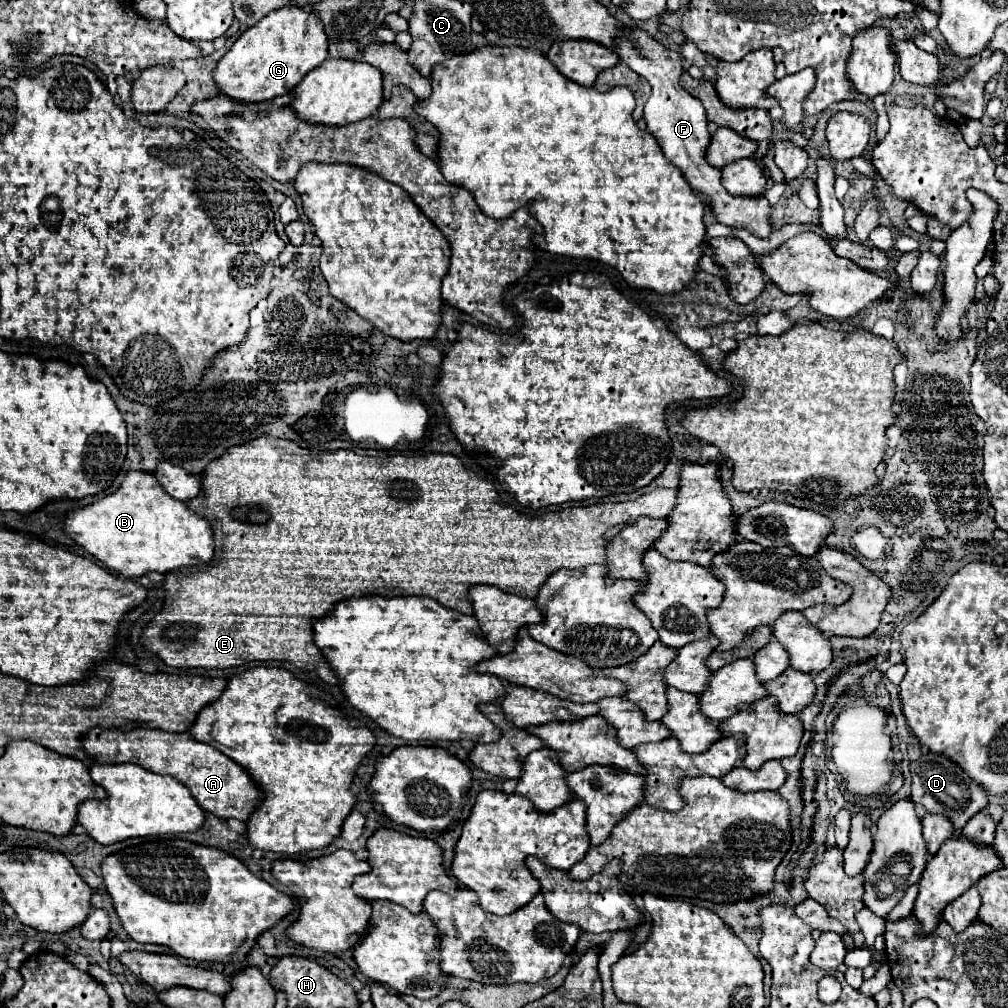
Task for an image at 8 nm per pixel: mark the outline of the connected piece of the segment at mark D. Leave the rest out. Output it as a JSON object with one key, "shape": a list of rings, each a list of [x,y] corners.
{"shape":[[[925,752],[923,756],[919,756],[919,760],[909,764],[909,770],[913,778],[913,802],[923,804],[927,812],[939,812],[949,816],[955,826],[953,836],[959,836],[965,822],[989,804],[985,788],[981,788],[981,784],[973,784],[973,780],[969,780],[969,776],[965,776],[965,772],[961,772],[961,768],[957,768],[957,764],[953,764],[953,760],[949,760],[947,756]]]}

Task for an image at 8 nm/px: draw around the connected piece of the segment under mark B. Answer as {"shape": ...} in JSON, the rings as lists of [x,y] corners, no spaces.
{"shape":[[[129,470],[113,494],[89,506],[75,508],[63,522],[65,534],[93,554],[107,568],[127,578],[145,572],[169,572],[181,566],[205,564],[213,558],[213,532],[205,518],[187,510],[185,502],[171,498],[149,472]]]}

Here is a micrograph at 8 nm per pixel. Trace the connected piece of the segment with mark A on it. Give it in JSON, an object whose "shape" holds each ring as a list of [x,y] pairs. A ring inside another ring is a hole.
{"shape":[[[91,728],[85,736],[81,736],[81,746],[85,754],[99,764],[133,762],[155,774],[169,774],[181,780],[189,788],[197,804],[205,812],[215,814],[217,818],[237,818],[245,822],[253,812],[257,800],[263,798],[257,784],[253,784],[251,776],[247,776],[247,772],[239,764],[235,764],[219,750],[213,750],[203,742],[193,740],[187,732],[169,734],[153,728],[135,728],[123,732],[123,742],[121,742],[121,730]]]}

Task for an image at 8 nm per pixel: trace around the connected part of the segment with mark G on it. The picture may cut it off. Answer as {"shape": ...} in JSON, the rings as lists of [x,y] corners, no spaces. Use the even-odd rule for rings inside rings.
{"shape":[[[285,6],[277,8],[277,12],[269,12],[265,20],[259,20],[253,28],[247,28],[231,46],[231,50],[217,62],[213,78],[221,92],[225,92],[233,100],[241,102],[265,102],[275,96],[281,96],[289,90],[293,90],[301,78],[319,66],[327,58],[327,36],[321,20],[313,16],[313,12],[301,8],[301,6]]]}

